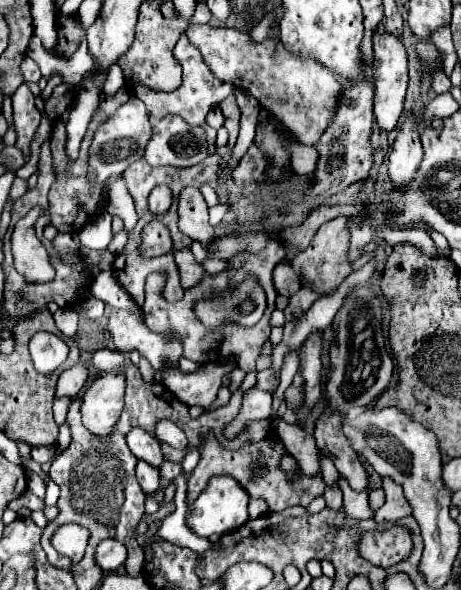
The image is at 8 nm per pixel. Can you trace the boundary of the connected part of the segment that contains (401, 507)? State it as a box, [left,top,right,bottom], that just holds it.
[375,479,411,523]

